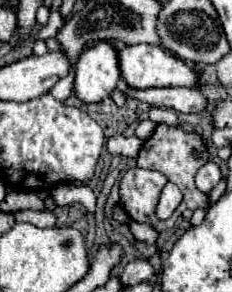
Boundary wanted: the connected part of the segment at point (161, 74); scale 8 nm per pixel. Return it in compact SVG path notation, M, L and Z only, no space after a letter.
M139 44L139 46L123 46L119 50L119 70L121 70L121 80L137 90L145 88L163 88L163 86L187 86L193 88L199 82L197 72L185 64L183 60L175 58L173 54L161 50L159 46L149 46L149 44Z

